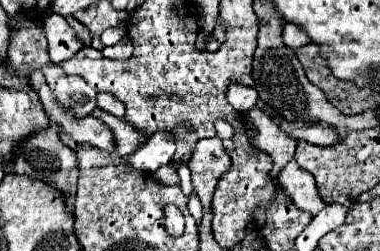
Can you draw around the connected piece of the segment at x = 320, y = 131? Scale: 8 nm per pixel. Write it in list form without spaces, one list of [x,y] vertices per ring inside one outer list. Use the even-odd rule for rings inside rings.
[[[279,122],[279,128],[295,140],[305,140],[309,144],[315,146],[335,146],[337,144],[337,132],[333,128],[325,128],[325,126],[303,126],[303,128],[291,128],[289,124]]]

